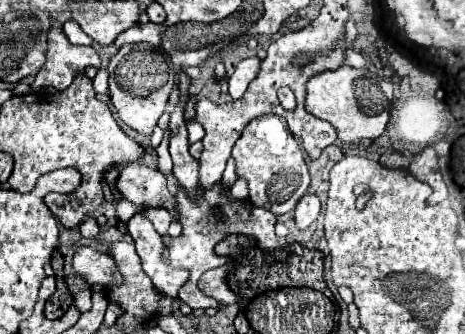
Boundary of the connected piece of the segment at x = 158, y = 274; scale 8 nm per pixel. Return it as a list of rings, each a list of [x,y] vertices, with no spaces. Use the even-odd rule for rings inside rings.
[[[142,213],[128,221],[128,233],[134,237],[136,253],[142,261],[144,273],[152,279],[154,287],[170,297],[178,297],[178,289],[190,279],[190,271],[176,271],[172,265],[166,265],[162,257],[162,237]]]

